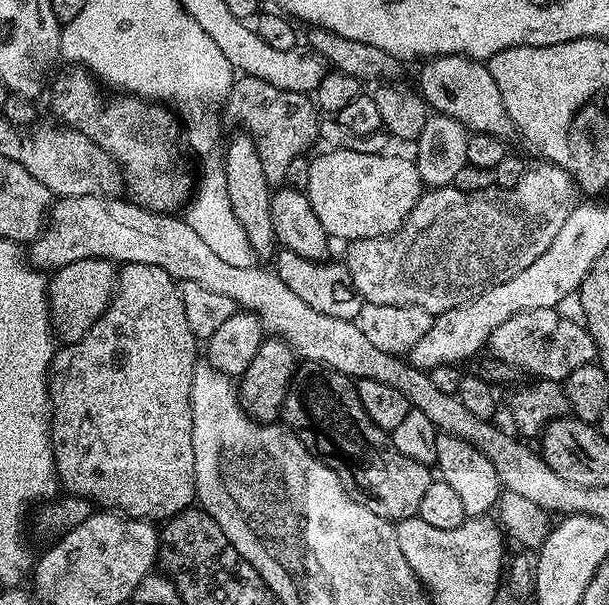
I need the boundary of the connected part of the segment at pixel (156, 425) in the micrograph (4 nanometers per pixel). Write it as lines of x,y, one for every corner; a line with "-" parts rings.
125,263
117,270
116,288
110,306
92,323
92,327
79,341
71,345
62,345
50,362
48,374
48,405
52,410
50,417
50,443
54,446
54,471
57,480
78,499
85,499
106,511
117,511
124,517
145,519
151,523
175,517
178,513
195,504
194,492
194,456
192,455
192,375
195,365
200,361
200,345
188,327
184,315
184,303
180,303
178,281
152,263

